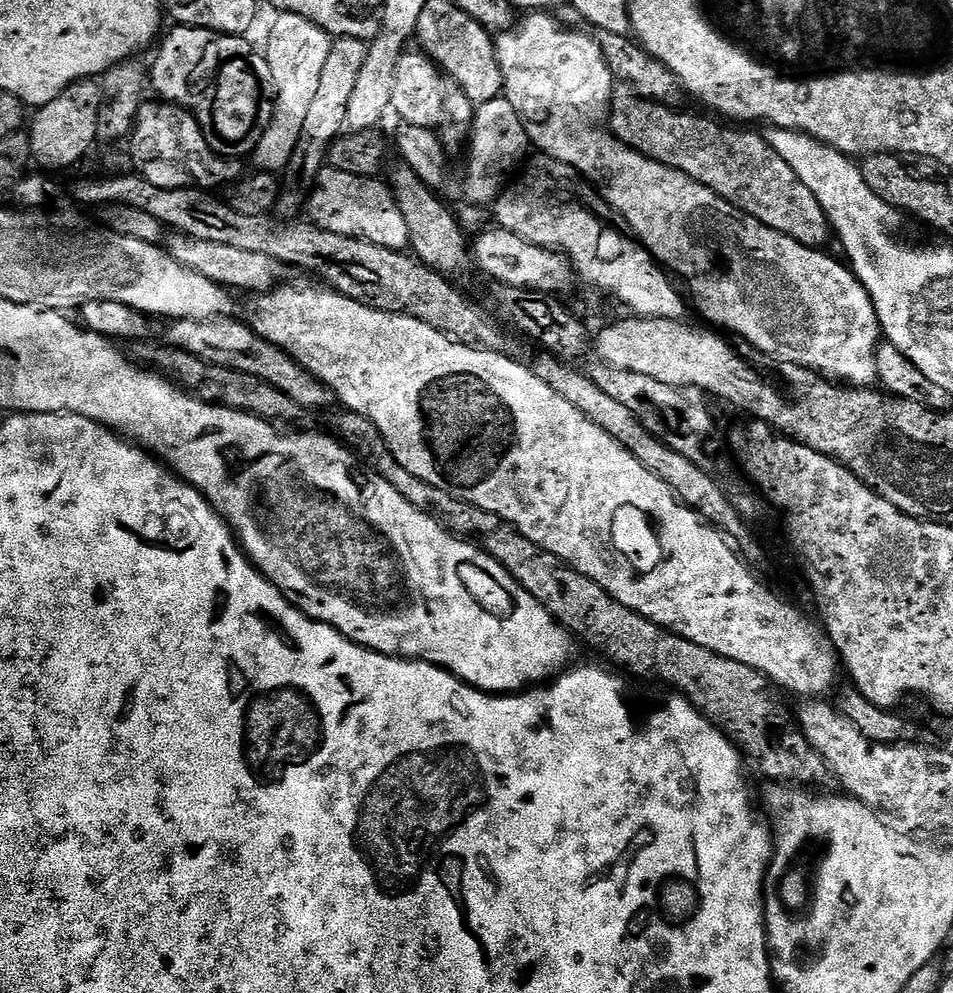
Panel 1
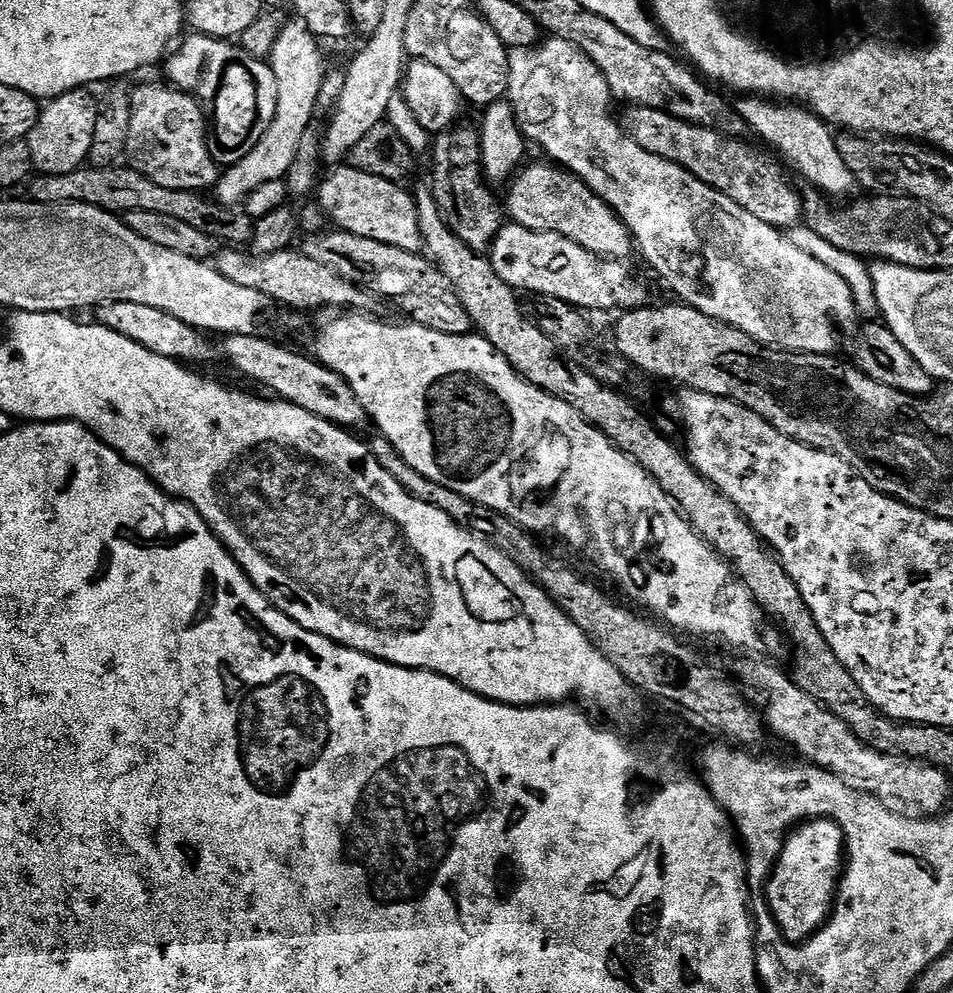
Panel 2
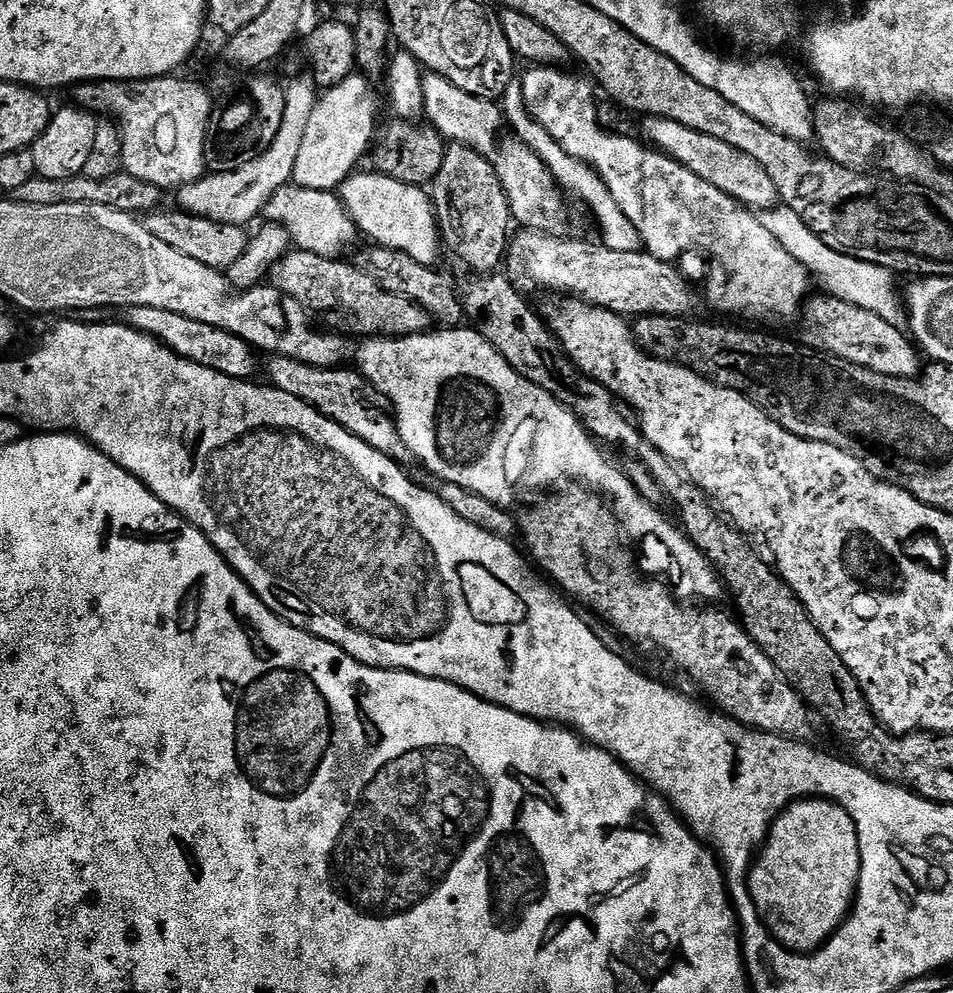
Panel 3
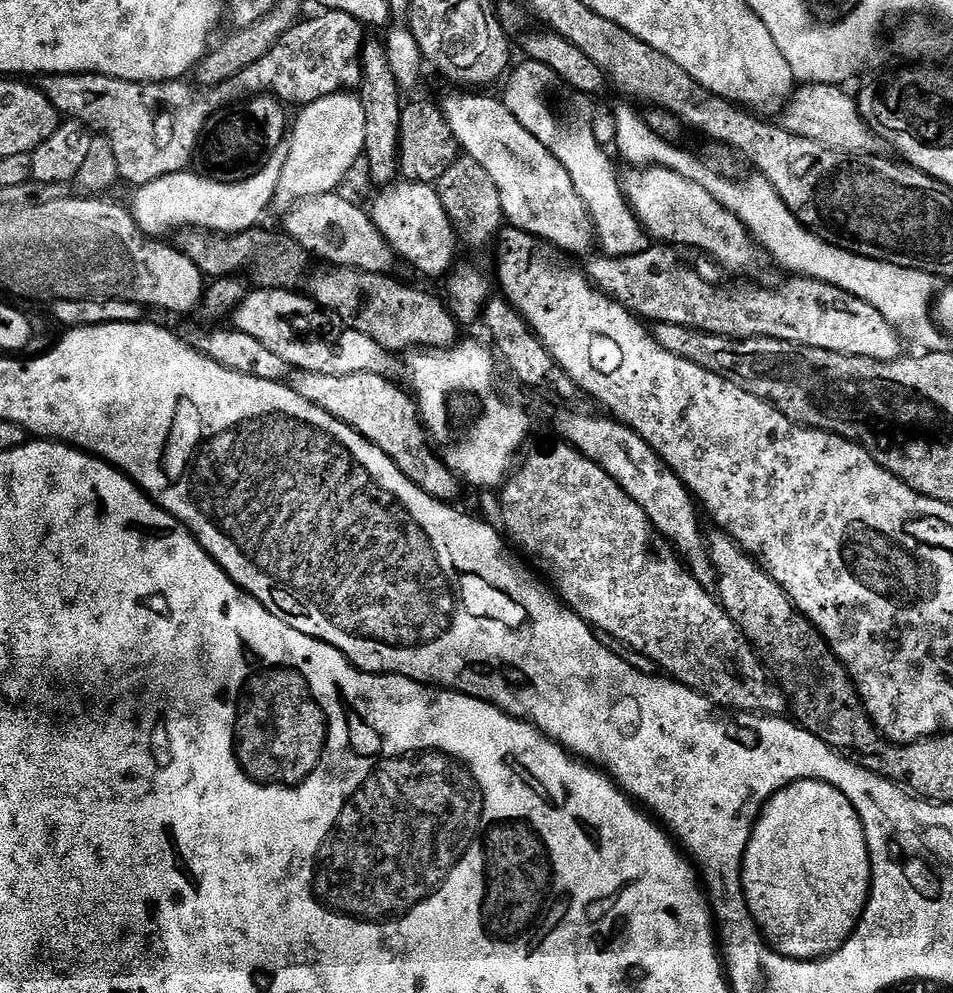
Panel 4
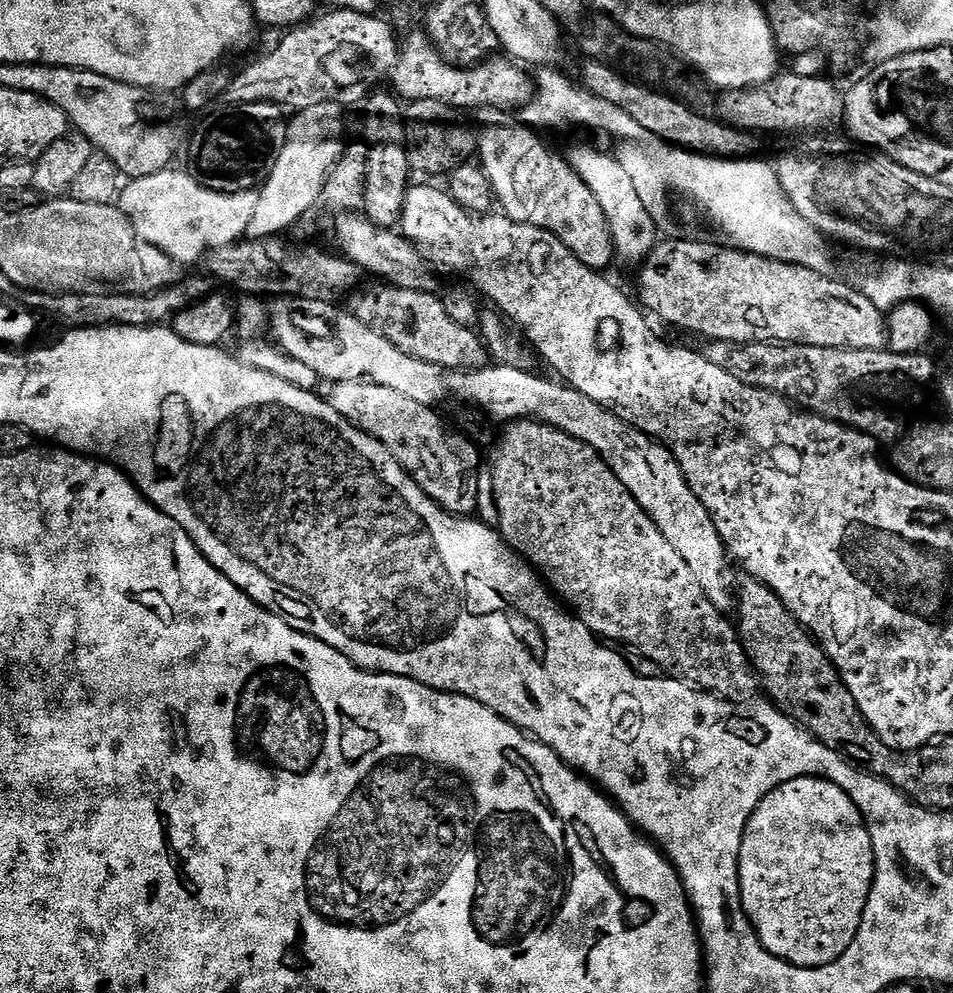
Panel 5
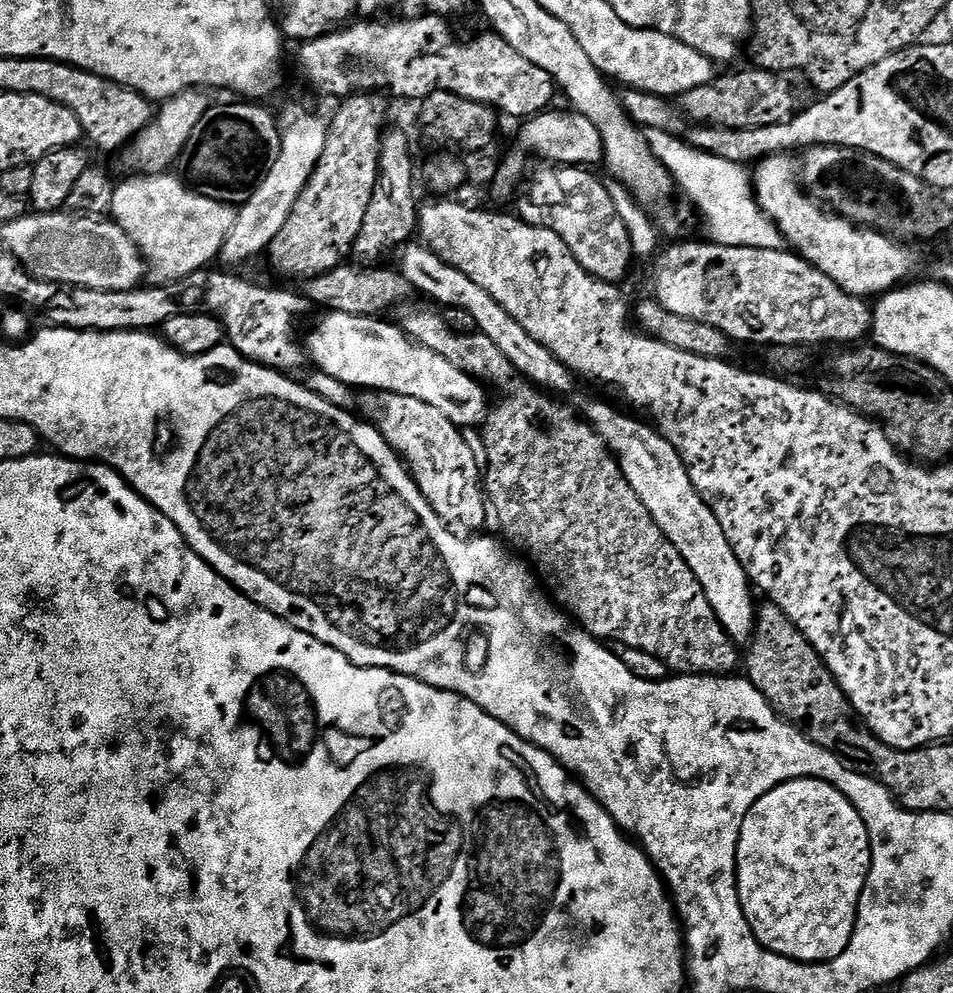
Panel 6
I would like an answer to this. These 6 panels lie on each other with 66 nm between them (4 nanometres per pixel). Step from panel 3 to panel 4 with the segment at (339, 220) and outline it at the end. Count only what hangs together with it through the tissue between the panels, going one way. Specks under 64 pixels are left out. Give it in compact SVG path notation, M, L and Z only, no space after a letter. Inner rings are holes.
M327 192L309 200L301 200L291 209L292 212L282 224L298 246L307 250L309 257L325 260L325 265L337 269L354 268L368 273L391 273L396 263L395 252L386 242L384 235L377 230L371 215L346 197L336 192Z

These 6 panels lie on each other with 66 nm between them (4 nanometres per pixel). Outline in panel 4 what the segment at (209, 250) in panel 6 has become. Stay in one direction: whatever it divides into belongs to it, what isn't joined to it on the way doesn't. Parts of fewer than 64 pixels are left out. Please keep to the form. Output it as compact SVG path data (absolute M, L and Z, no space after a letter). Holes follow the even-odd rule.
M287 143L280 144L278 150L268 159L260 169L233 184L211 180L209 176L201 176L199 171L185 170L166 174L166 178L158 178L149 184L141 184L135 189L136 197L130 203L132 217L136 219L136 225L140 231L149 238L164 238L171 228L175 230L187 230L199 228L201 232L214 232L217 234L231 234L234 232L245 232L257 227L264 216L264 211L276 200L276 191L282 178L282 170L286 166L286 154L288 153Z

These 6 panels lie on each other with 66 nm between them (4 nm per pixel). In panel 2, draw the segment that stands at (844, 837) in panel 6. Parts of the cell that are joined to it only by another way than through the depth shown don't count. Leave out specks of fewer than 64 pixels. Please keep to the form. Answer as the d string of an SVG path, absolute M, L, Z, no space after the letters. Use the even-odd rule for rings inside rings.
M830 819L805 820L784 837L784 848L766 885L766 908L787 940L806 940L828 921L845 863L844 831Z

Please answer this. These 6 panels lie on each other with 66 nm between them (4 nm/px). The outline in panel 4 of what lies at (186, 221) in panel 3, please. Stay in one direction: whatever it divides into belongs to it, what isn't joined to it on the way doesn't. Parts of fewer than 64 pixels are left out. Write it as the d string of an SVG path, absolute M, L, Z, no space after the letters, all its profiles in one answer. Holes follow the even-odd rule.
M257 226L245 232L231 234L217 234L214 232L201 232L199 228L190 228L179 233L174 240L175 247L180 249L205 278L221 280L223 276L240 276L248 271L247 279L257 289L299 289L305 283L304 275L308 272L310 257L294 238L290 238L287 232L267 232L264 226Z

